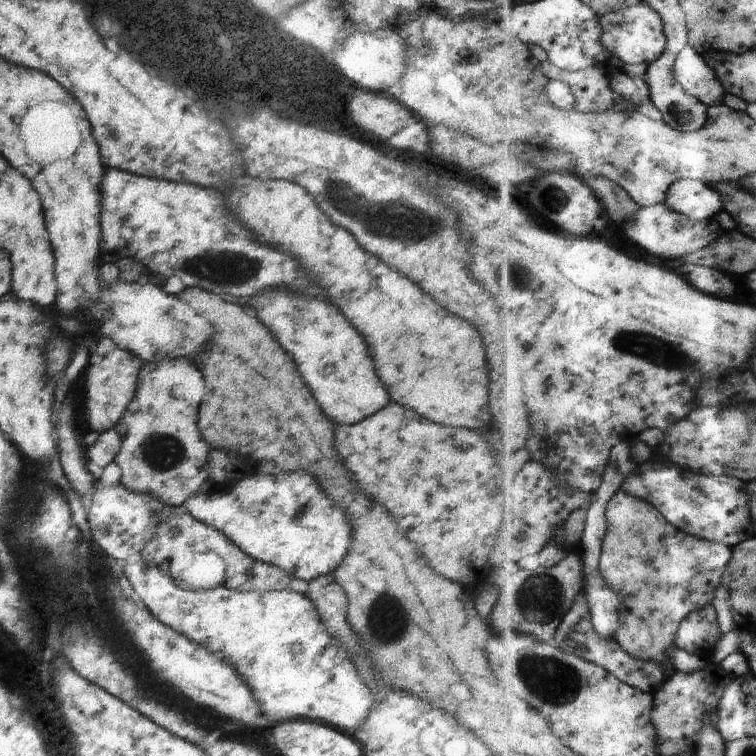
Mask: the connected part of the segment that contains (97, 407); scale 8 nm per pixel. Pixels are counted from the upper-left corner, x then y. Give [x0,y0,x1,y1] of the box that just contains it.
[84,337,143,433]

